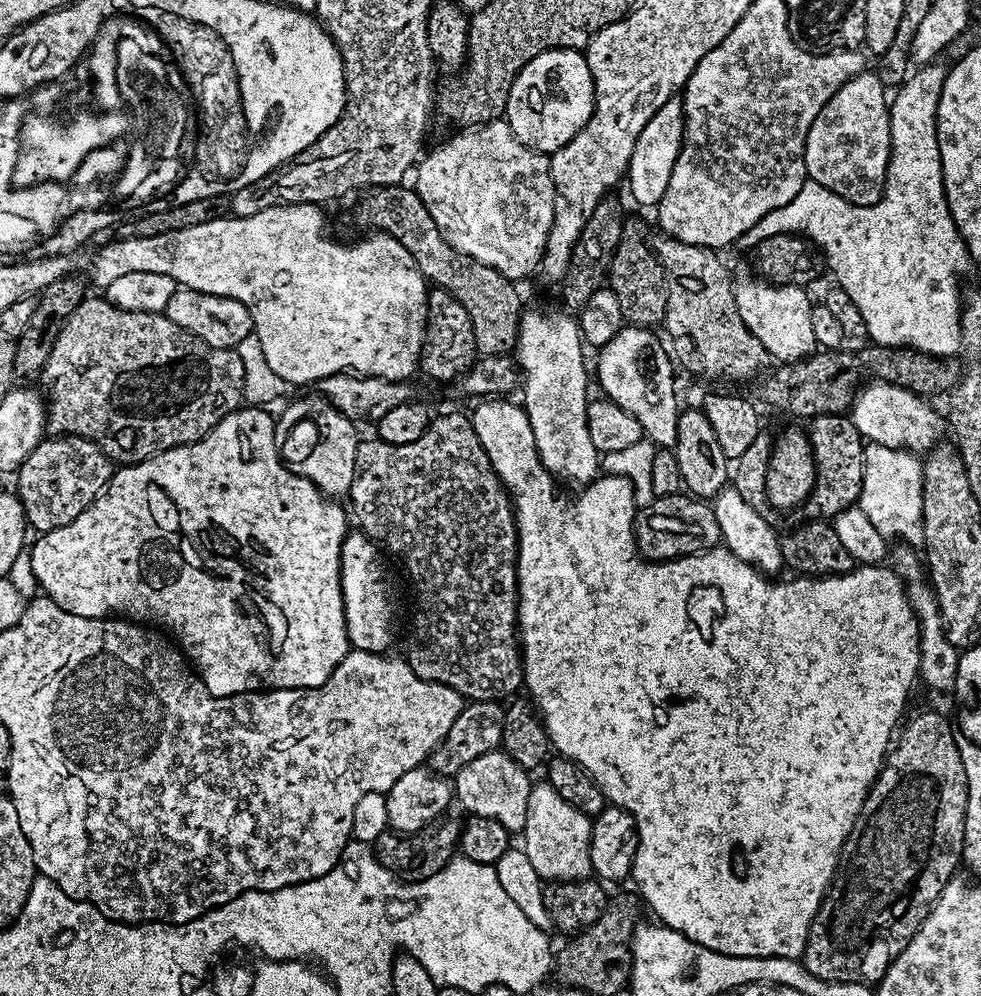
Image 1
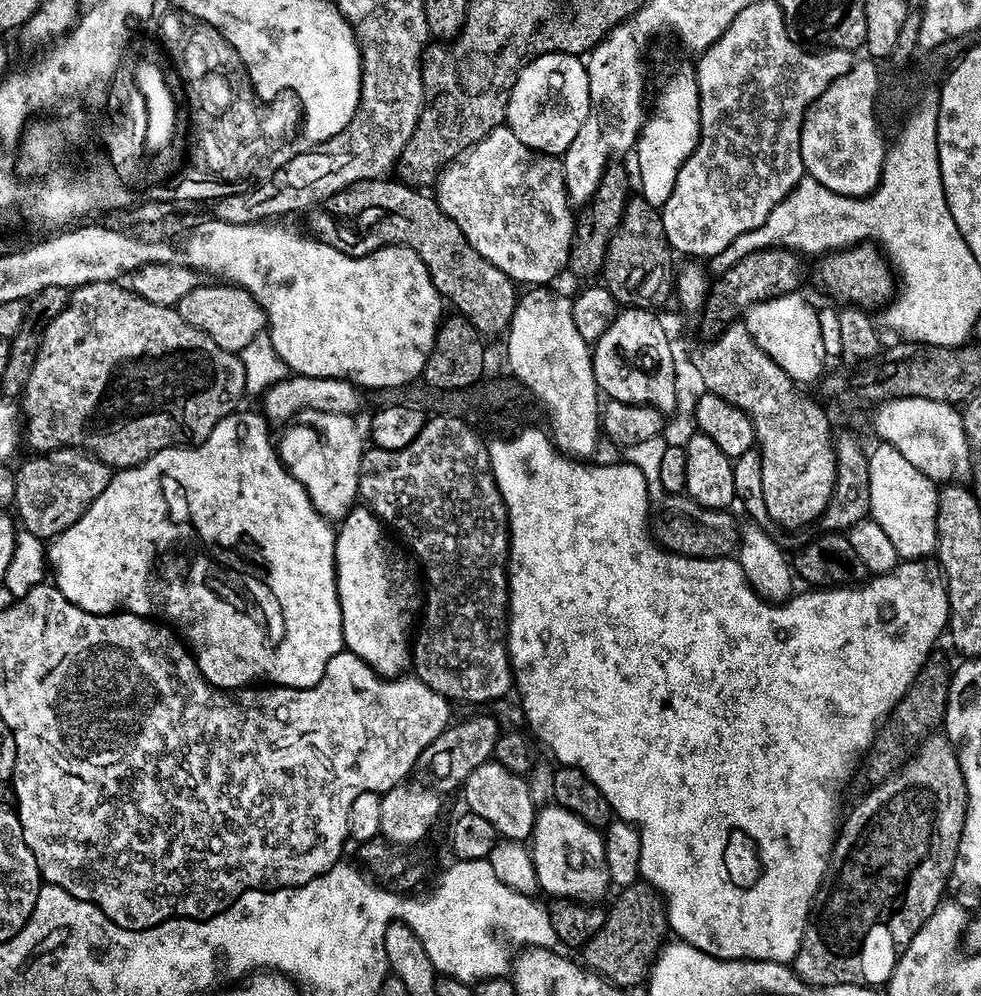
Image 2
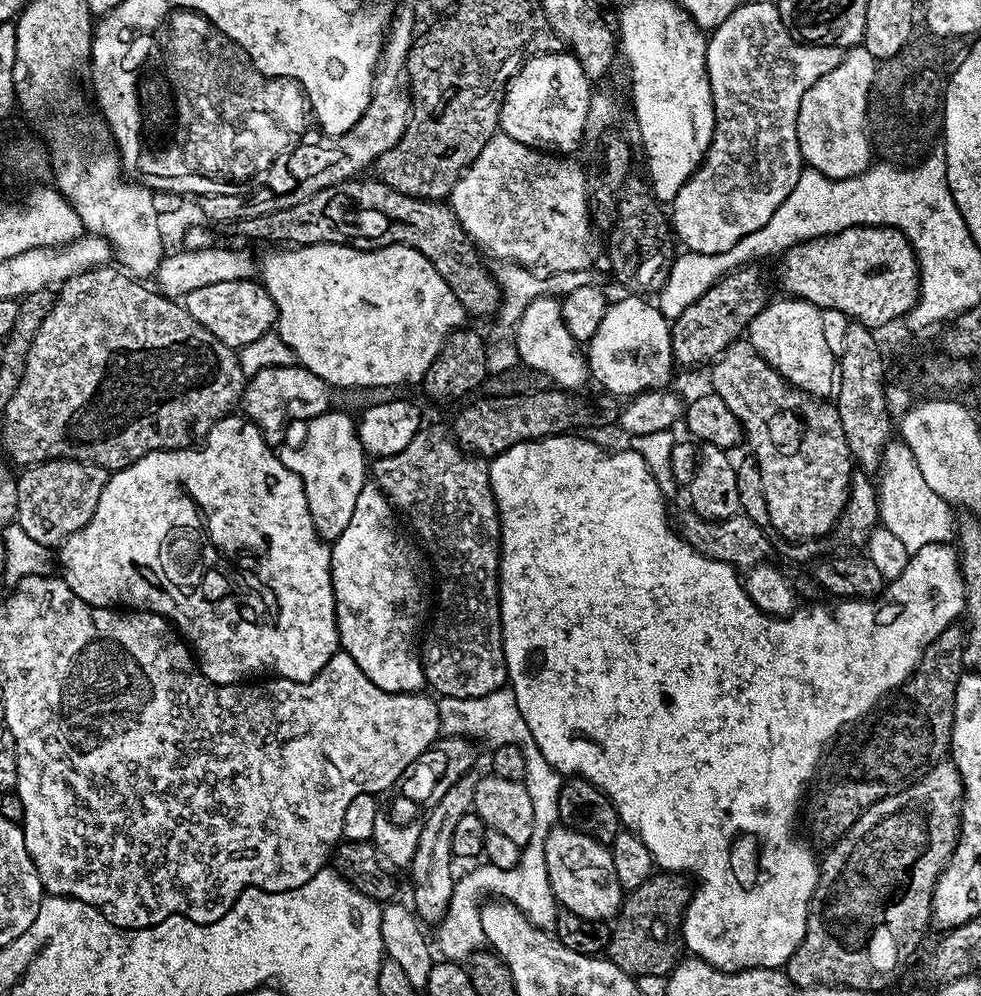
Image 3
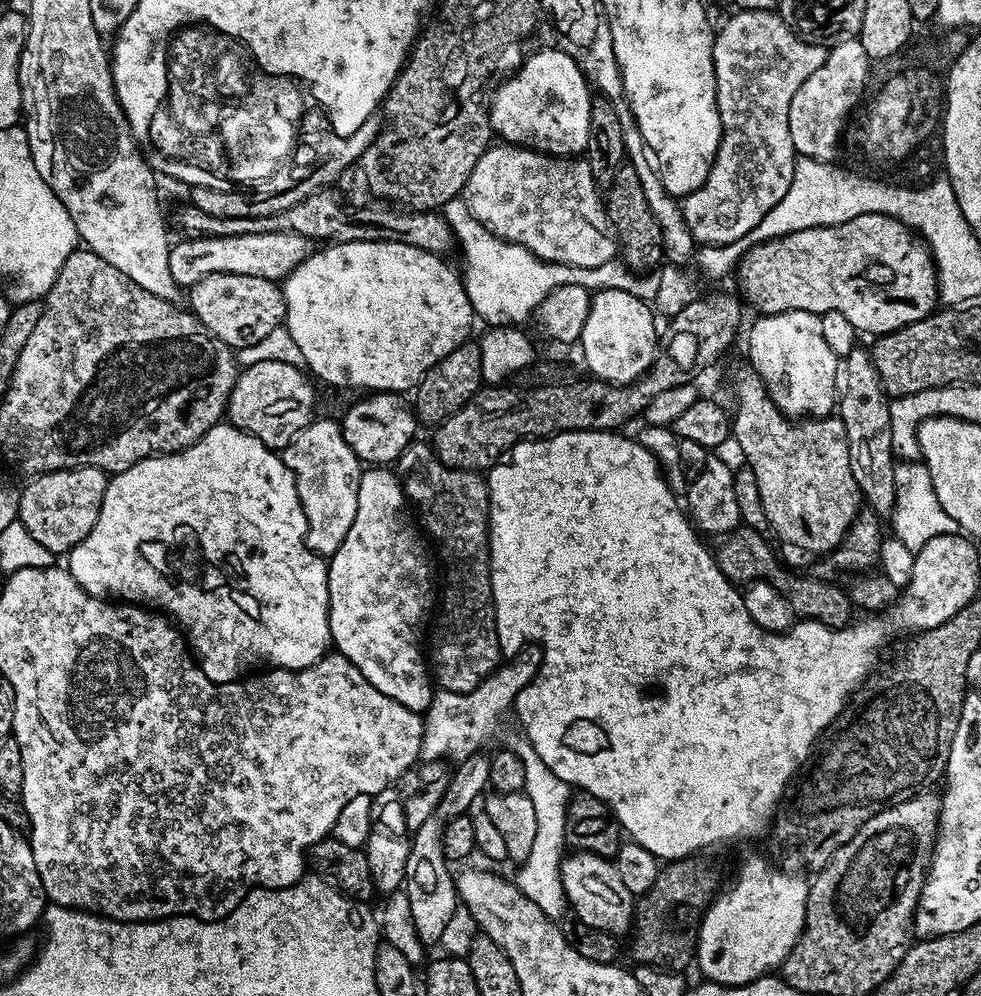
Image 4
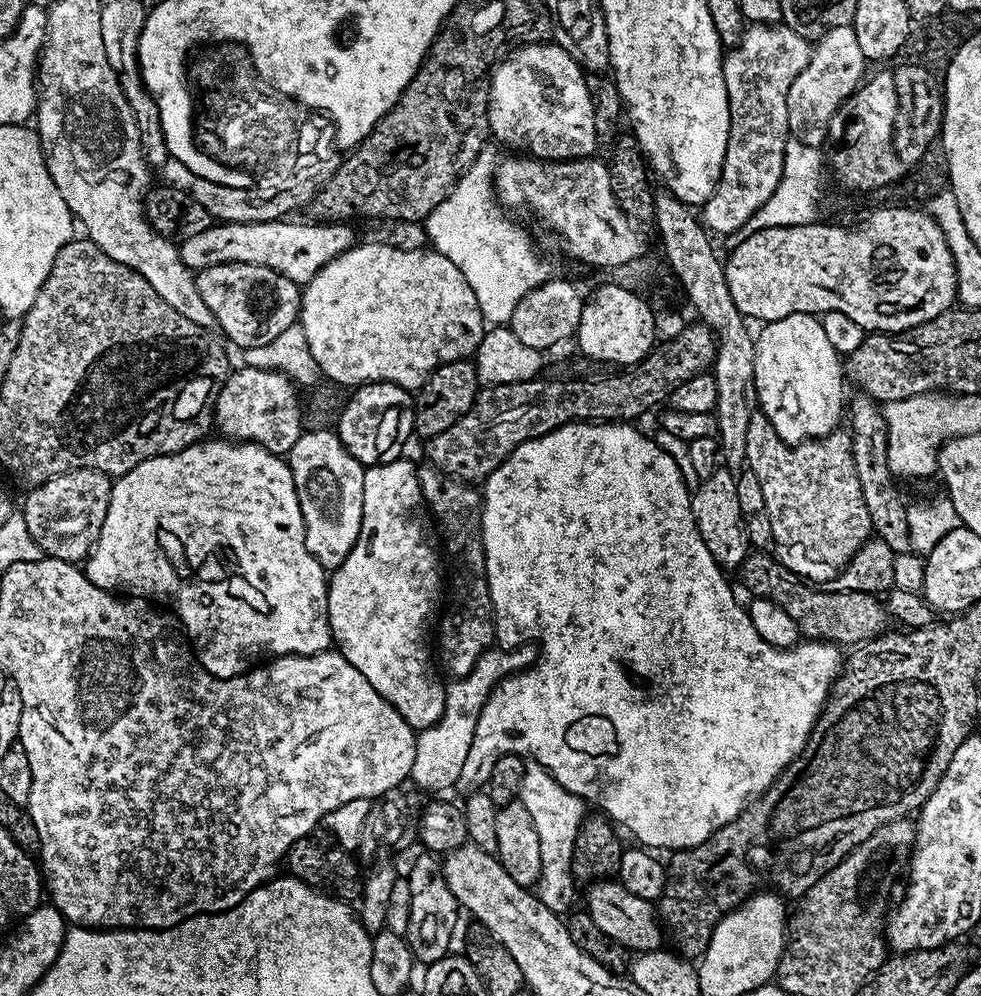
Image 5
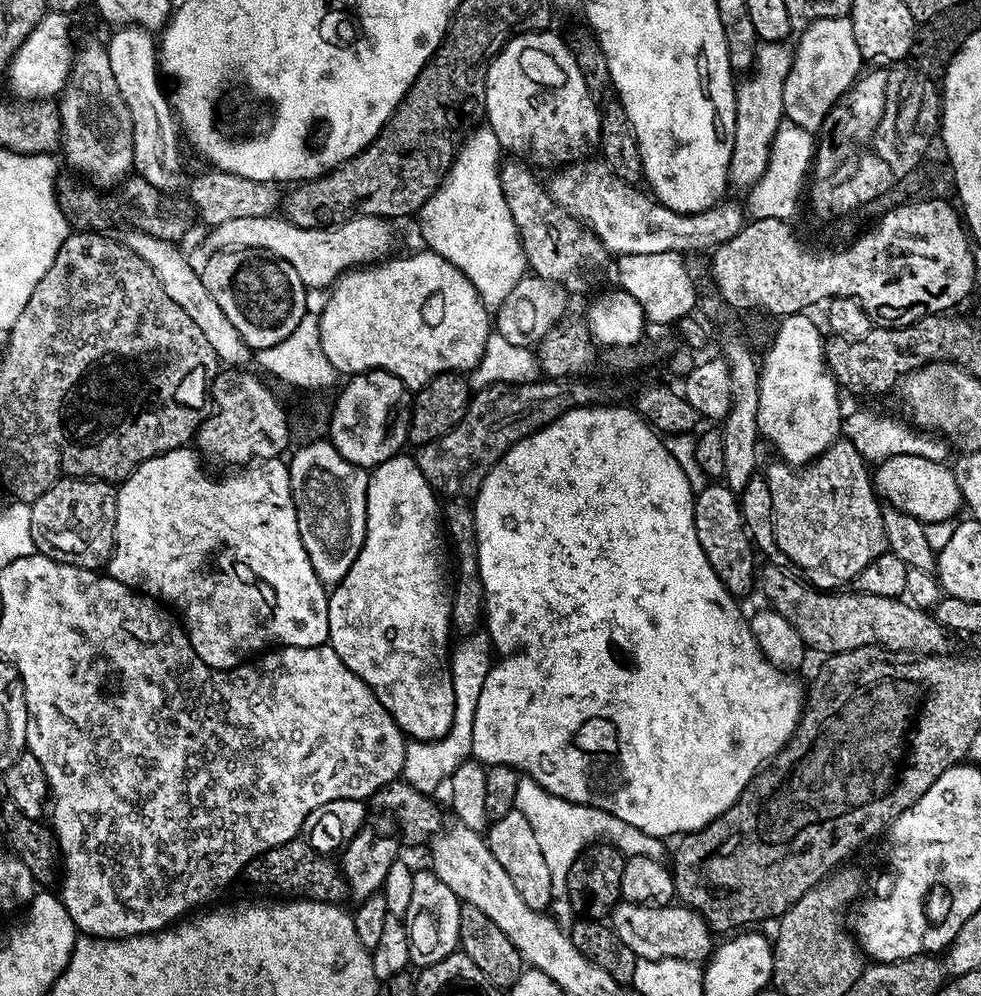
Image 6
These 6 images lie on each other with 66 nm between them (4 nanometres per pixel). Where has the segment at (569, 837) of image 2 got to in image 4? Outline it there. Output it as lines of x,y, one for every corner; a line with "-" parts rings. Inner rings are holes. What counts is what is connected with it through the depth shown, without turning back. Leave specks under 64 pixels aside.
579,850
565,855
561,859
560,877
564,887
564,899
570,912
573,912
579,923
609,932
612,936
623,937
624,931
631,929
636,915
636,900
626,890
622,878
618,878
615,863
605,856
595,856

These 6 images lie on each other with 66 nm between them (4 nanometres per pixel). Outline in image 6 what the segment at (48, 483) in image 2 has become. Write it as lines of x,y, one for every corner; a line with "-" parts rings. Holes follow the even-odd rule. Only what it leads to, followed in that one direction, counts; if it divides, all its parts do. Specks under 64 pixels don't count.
65,478
59,480
42,498
31,501
30,534
34,534
37,553
48,556
60,564
73,564
79,568
100,570
107,565
116,546
116,494
107,480
91,478

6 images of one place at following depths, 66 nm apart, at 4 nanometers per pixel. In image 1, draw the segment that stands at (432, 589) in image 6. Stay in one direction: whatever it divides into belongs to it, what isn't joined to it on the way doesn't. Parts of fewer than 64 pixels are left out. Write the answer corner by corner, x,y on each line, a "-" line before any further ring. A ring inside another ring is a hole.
349,531
340,551
340,589
349,645
384,654
392,644
392,592
388,589
388,568
380,561
380,556
382,549
375,540
365,532

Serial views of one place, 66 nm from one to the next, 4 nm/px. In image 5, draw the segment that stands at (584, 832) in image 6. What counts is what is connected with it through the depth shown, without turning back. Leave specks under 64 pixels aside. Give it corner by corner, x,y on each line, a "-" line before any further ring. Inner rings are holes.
528,760
527,766
522,799
526,810
530,810
530,818
534,818
534,826
538,830
538,842
542,846
542,870
538,881
538,895
551,912
564,914
573,907
571,904
576,900
577,885
572,874
572,851
580,833
580,825
586,819
586,811
584,812
586,804
579,796
570,794
570,790
560,785
536,760

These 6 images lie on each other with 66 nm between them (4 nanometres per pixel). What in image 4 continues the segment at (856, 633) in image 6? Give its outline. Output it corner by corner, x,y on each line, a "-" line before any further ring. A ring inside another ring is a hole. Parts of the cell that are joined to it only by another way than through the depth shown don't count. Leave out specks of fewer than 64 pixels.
741,526
729,532
714,548
716,564
724,571
724,577
737,586
747,586
755,580
765,580
786,602
790,602
792,611
800,620
817,620
827,628
845,627
853,619
854,605
847,591
836,584
827,584
824,580
815,580
812,576
795,576
788,568
780,565
778,557
772,553
770,545
764,541
763,531

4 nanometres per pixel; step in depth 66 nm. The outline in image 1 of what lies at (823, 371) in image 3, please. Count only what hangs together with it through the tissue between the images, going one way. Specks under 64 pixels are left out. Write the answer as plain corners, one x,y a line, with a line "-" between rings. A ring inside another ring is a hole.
744,280
735,285
736,309
746,326
762,342
769,357
781,364
805,360
817,351
814,325
810,323
814,300
807,296
798,284
773,284
756,280

